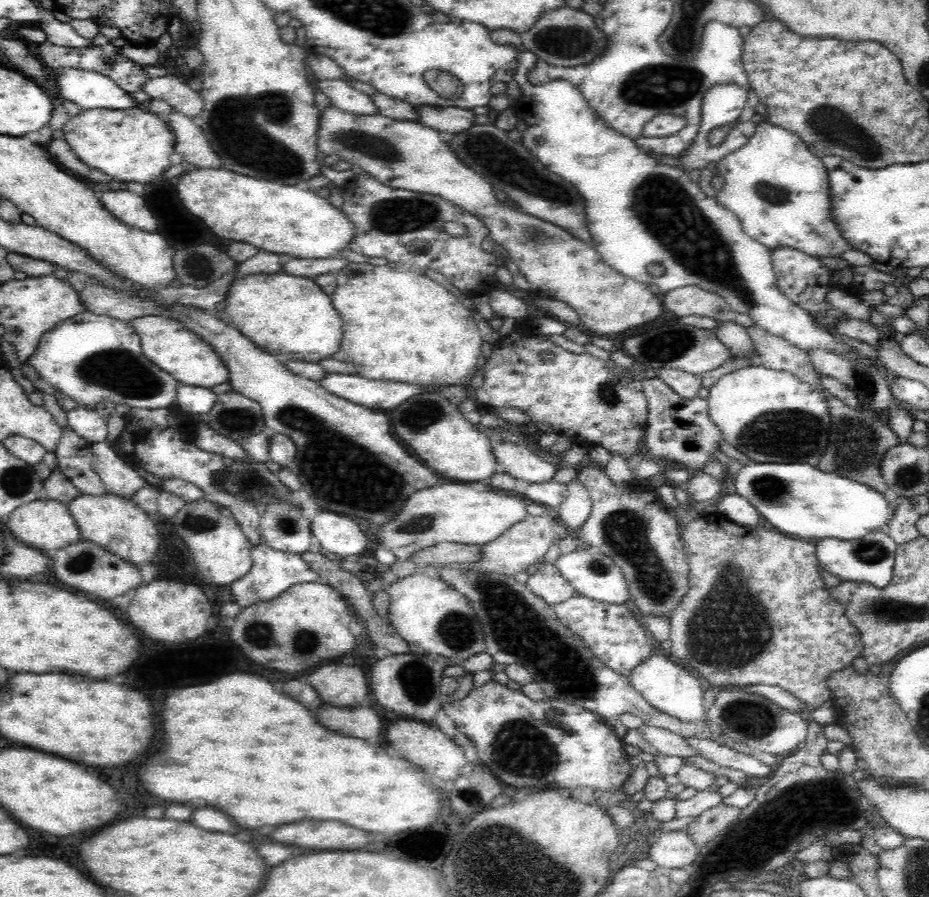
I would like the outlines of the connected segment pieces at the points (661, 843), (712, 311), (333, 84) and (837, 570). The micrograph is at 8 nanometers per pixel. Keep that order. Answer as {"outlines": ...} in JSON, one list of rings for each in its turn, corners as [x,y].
{"outlines":[[[[678,829],[658,833],[648,852],[650,852],[649,858],[664,868],[682,868],[694,862],[699,849],[690,839],[688,829]]],[[[682,285],[662,296],[664,306],[682,316],[709,316],[719,323],[734,322],[744,329],[755,325],[748,314],[734,312],[718,293],[703,289],[700,285]]],[[[318,79],[315,80],[316,88],[324,92],[330,98],[331,104],[338,110],[344,110],[352,114],[362,116],[362,114],[378,115],[378,107],[372,103],[370,95],[354,89],[343,79]]],[[[888,530],[872,531],[857,539],[834,540],[824,538],[816,544],[816,559],[826,572],[844,581],[862,581],[874,585],[876,588],[884,588],[893,575],[893,566],[897,544],[888,534]]]]}

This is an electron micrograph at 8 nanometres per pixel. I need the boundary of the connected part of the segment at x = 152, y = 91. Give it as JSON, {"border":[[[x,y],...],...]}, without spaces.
{"border":[[[171,75],[149,78],[148,82],[142,86],[142,90],[151,98],[168,102],[173,110],[178,110],[190,118],[196,118],[204,108],[201,93],[190,89],[186,82],[181,82],[180,79]]]}

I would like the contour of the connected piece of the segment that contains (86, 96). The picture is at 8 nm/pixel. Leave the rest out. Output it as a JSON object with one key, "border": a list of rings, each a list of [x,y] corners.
{"border":[[[66,68],[54,79],[62,98],[75,102],[82,110],[130,110],[138,106],[108,74]]]}

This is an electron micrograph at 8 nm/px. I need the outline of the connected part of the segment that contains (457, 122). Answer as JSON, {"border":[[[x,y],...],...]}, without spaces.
{"border":[[[414,106],[420,120],[418,122],[440,131],[443,135],[454,135],[468,130],[474,125],[474,111],[458,107]]]}

